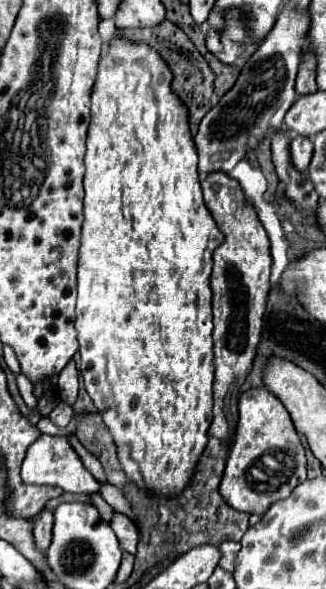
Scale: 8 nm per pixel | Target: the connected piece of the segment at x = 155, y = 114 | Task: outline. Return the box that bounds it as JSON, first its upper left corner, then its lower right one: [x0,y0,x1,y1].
[76,41,222,495]

